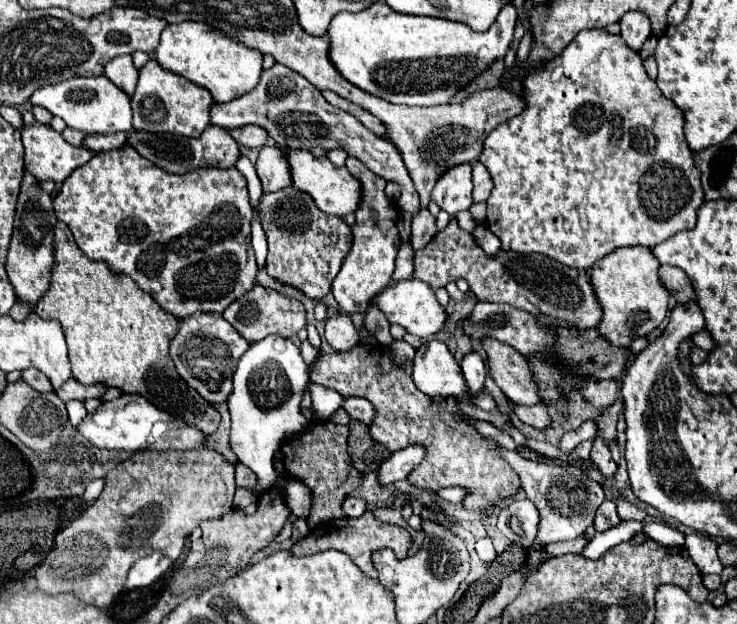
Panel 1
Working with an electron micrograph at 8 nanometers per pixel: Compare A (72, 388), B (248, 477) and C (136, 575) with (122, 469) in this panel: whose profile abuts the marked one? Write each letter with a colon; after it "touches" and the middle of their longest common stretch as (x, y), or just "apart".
A: apart
B: touches (234, 477)
C: touches (142, 557)

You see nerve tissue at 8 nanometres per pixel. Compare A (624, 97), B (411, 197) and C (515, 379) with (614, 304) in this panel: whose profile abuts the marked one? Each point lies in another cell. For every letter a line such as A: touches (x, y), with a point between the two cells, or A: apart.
A: touches (619, 248)
B: apart
C: apart

